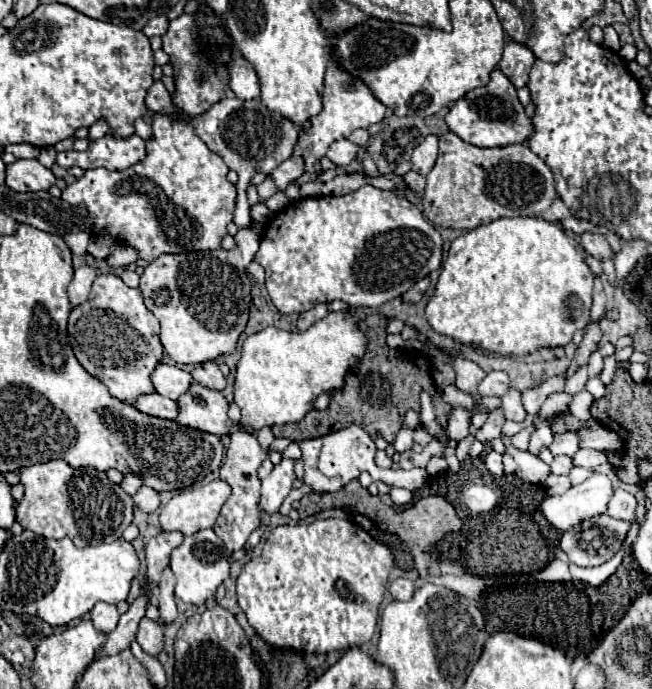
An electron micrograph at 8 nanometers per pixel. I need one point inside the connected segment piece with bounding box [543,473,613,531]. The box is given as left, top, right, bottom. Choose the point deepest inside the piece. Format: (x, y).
(589, 499)

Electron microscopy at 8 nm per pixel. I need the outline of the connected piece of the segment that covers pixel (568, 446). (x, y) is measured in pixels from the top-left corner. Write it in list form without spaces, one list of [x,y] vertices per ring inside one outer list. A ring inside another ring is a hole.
[[[567,431],[563,435],[555,435],[549,451],[553,455],[567,455],[573,457],[579,451],[579,435],[577,431]]]

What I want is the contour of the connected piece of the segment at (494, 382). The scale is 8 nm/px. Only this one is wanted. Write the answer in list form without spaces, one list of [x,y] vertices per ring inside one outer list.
[[[493,371],[493,373],[487,373],[485,379],[477,385],[477,391],[479,395],[487,397],[487,395],[497,395],[497,397],[503,397],[509,389],[509,375],[503,373],[503,371]]]

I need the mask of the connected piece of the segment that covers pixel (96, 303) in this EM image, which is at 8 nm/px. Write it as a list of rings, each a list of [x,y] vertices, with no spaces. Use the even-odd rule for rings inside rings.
[[[113,273],[99,275],[93,281],[93,289],[91,289],[89,299],[85,303],[73,307],[73,311],[69,315],[67,331],[69,331],[69,343],[73,347],[73,353],[75,353],[77,361],[83,365],[83,369],[89,375],[93,375],[95,379],[99,379],[109,389],[109,393],[113,397],[117,397],[123,403],[133,405],[141,395],[155,391],[155,387],[151,383],[151,373],[161,363],[165,351],[163,351],[163,345],[159,341],[159,321],[143,305],[143,295],[141,295],[139,289],[127,287]]]

